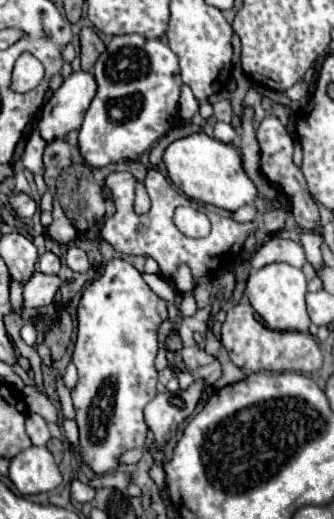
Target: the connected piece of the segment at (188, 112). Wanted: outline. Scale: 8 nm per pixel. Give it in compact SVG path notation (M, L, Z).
M183 85L181 99L179 99L179 115L183 121L189 121L197 113L197 99L191 95L191 89Z

